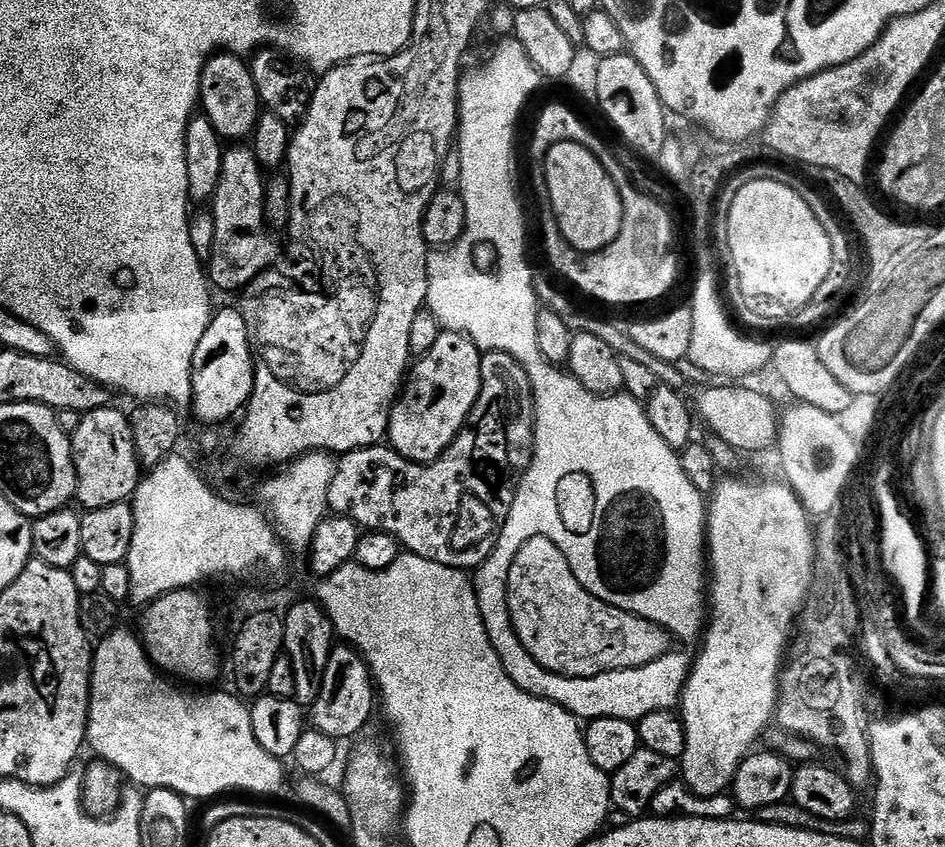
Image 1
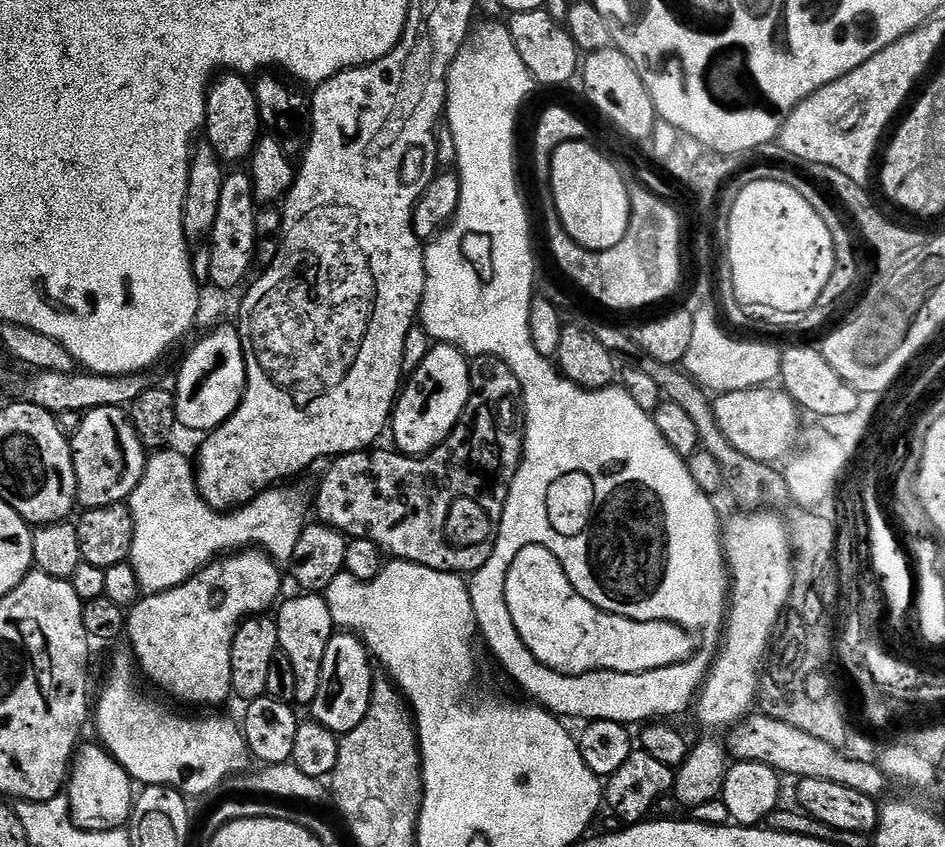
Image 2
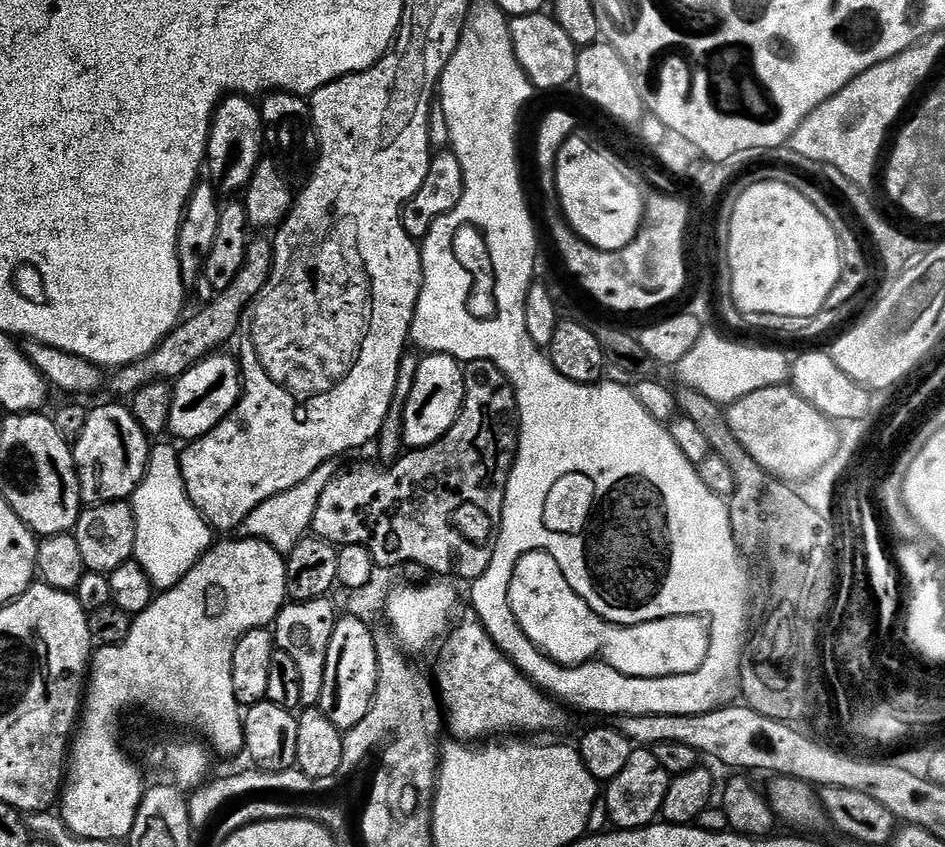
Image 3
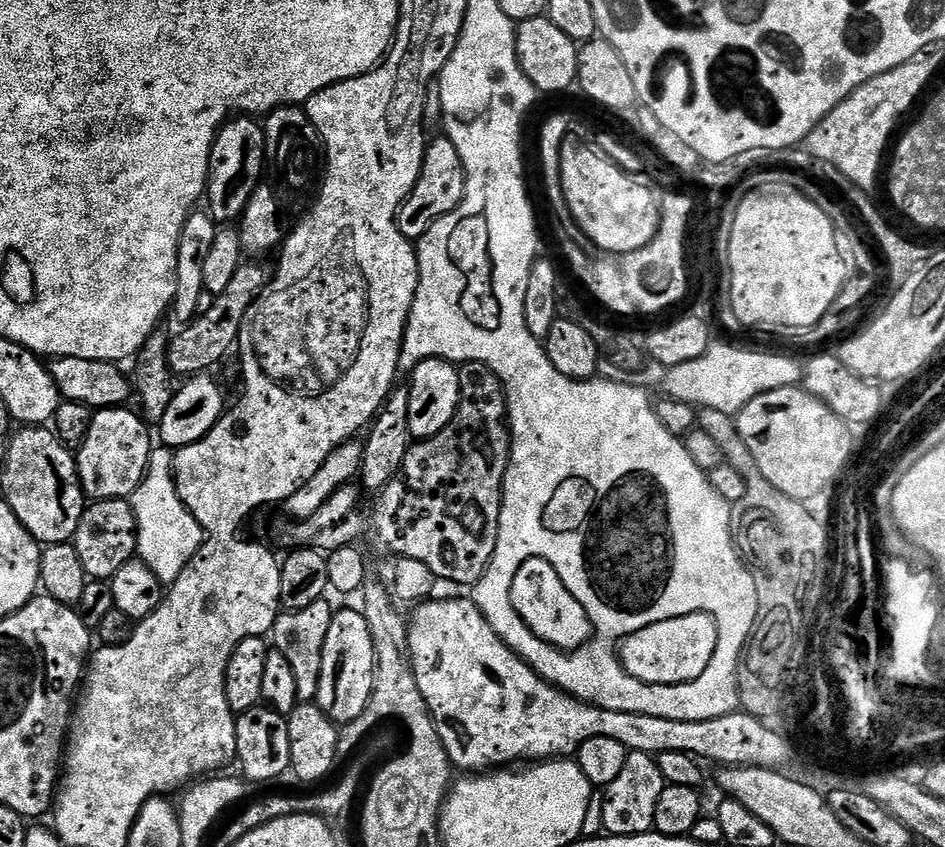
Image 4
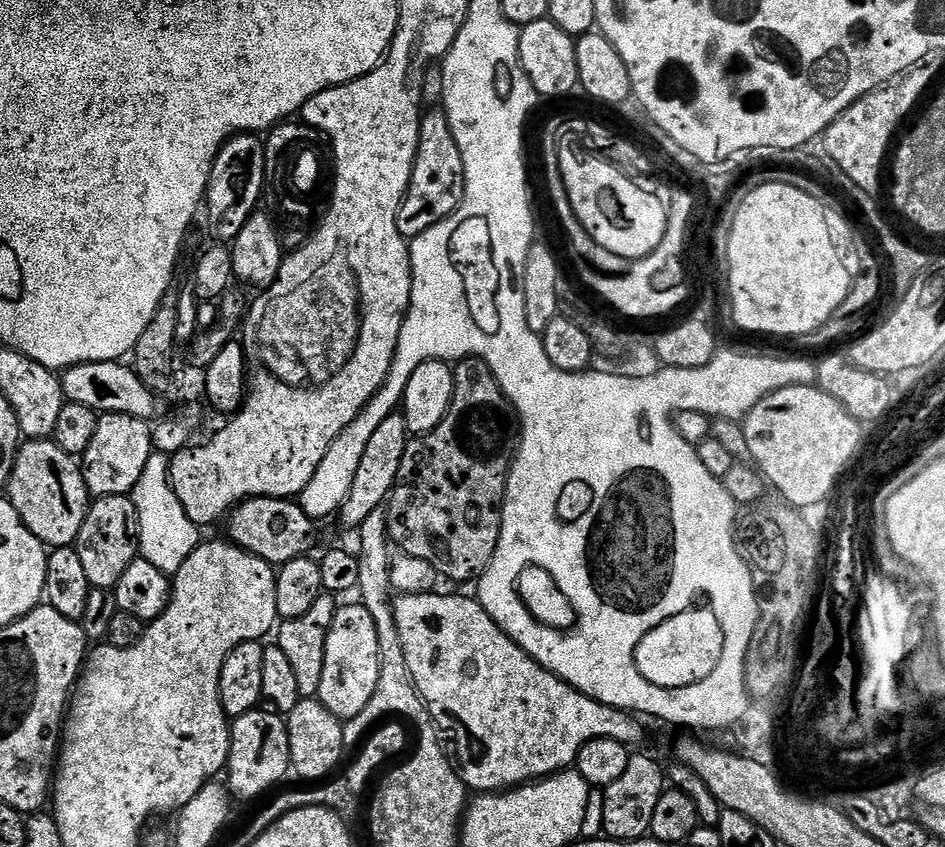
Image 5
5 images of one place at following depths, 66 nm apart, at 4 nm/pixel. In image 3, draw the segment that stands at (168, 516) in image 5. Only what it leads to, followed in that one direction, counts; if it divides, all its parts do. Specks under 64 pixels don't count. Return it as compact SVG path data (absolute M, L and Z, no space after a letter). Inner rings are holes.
M156 442L148 453L148 468L130 497L136 519L134 558L146 570L153 589L167 590L176 585L214 543L214 529L190 502L186 482L180 473L180 452Z

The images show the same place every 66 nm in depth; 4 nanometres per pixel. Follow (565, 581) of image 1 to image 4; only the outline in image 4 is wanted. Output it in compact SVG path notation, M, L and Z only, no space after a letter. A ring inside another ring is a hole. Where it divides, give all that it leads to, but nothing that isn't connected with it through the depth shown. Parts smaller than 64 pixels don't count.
M527 559L518 568L511 587L511 602L517 617L530 626L531 632L556 648L572 651L593 635L592 624L579 597L566 590L563 578L545 559ZM704 612L675 616L652 623L621 641L618 658L628 673L652 685L678 685L694 681L706 670L717 649L717 624Z

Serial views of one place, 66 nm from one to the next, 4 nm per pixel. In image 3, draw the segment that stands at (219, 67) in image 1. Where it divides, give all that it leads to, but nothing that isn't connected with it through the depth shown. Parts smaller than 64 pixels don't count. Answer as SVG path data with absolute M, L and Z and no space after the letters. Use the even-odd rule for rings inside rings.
M233 94L220 101L208 131L206 172L212 175L209 176L211 183L216 185L221 197L232 198L235 192L240 194L247 189L254 170L265 155L264 140L266 144L266 125L255 99Z

